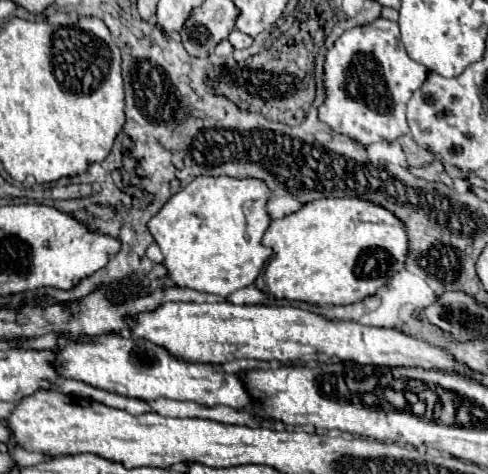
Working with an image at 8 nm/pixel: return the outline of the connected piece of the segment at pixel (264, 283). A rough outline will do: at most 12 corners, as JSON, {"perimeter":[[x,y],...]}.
{"perimeter":[[364,198],[272,220],[256,286],[356,304],[404,270],[406,226]]}

